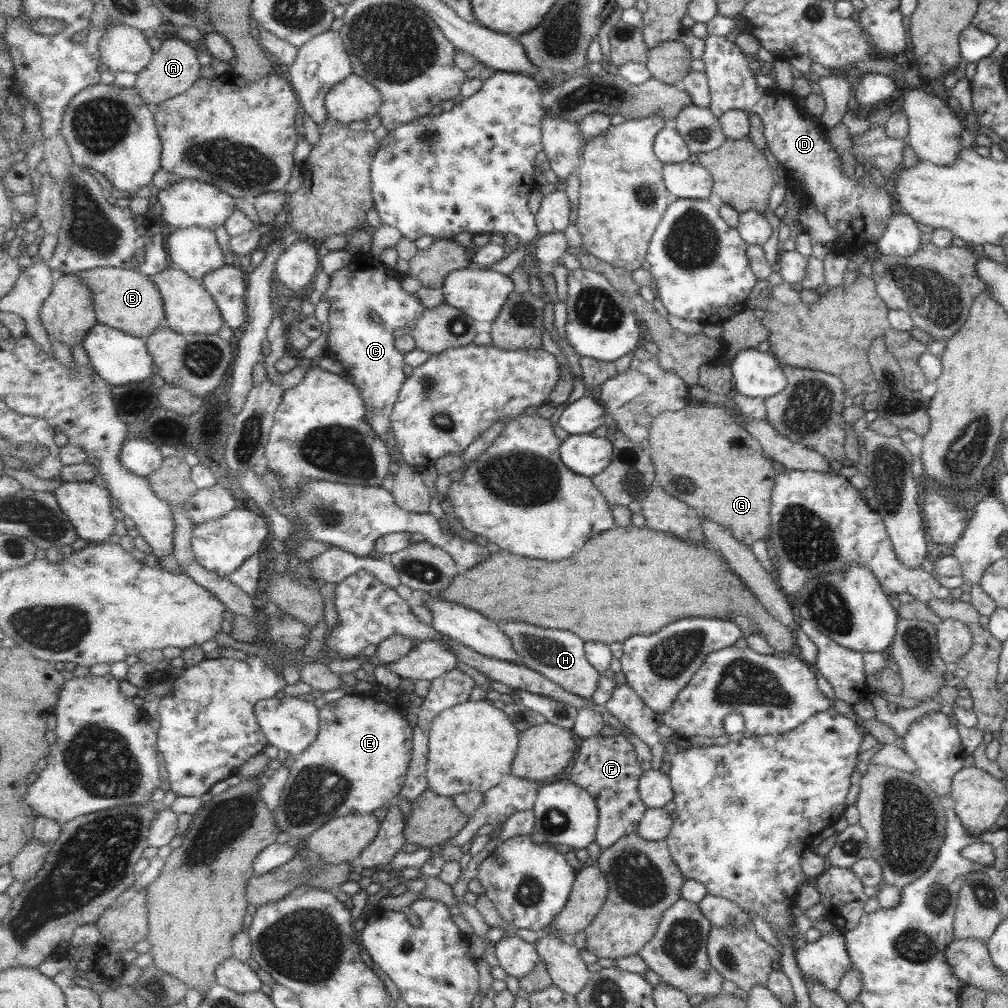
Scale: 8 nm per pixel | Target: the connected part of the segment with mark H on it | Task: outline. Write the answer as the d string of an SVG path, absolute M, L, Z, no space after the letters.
M505 622L501 628L509 636L509 640L512 640L515 652L523 658L525 665L547 676L563 690L592 700L599 685L601 672L586 657L586 642L581 636L569 630L543 628L529 622Z

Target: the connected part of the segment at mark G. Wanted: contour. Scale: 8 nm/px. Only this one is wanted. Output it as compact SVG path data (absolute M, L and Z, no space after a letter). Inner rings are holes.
M699 404L689 405L684 410L678 412L668 411L663 414L659 414L657 419L653 422L650 429L650 455L656 466L657 478L659 479L661 486L665 487L667 492L671 495L677 496L677 499L685 500L689 505L689 508L693 510L699 510L703 516L707 516L709 520L713 520L717 524L724 526L727 530L730 530L730 534L734 540L737 540L741 544L751 545L753 542L761 539L765 540L767 532L769 532L769 502L770 491L774 486L775 470L773 470L771 461L762 454L761 446L745 432L744 428L737 428L733 422L725 420L725 414L723 410L719 410L716 405Z

